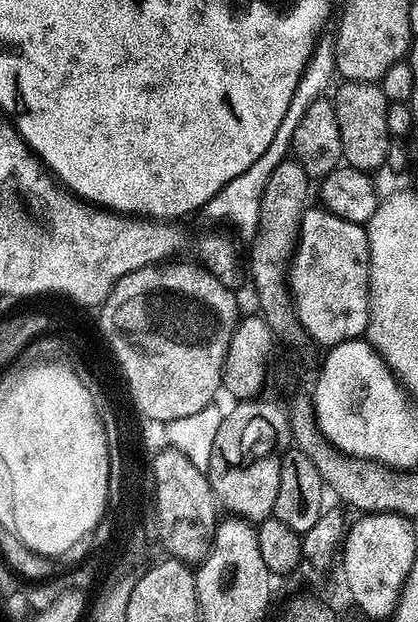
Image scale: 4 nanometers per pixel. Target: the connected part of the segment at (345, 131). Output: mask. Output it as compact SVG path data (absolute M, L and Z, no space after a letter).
M380 82L340 84L331 102L335 109L335 117L339 121L339 137L341 138L341 154L344 162L356 171L374 173L384 165L385 159L391 155L391 136L387 129L387 109L390 101L383 93Z

